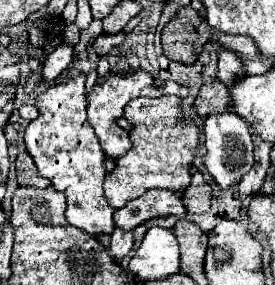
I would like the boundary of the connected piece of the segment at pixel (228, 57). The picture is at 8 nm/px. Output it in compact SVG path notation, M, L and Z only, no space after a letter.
M228 50L218 52L218 74L216 78L224 82L226 86L232 86L232 82L240 80L244 76L244 66L240 66L240 58L236 54L228 54Z

